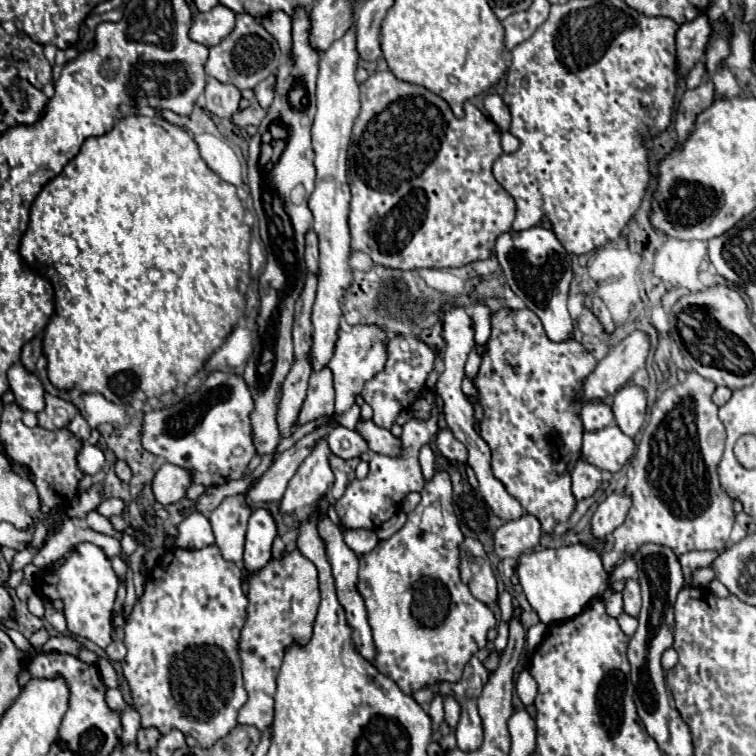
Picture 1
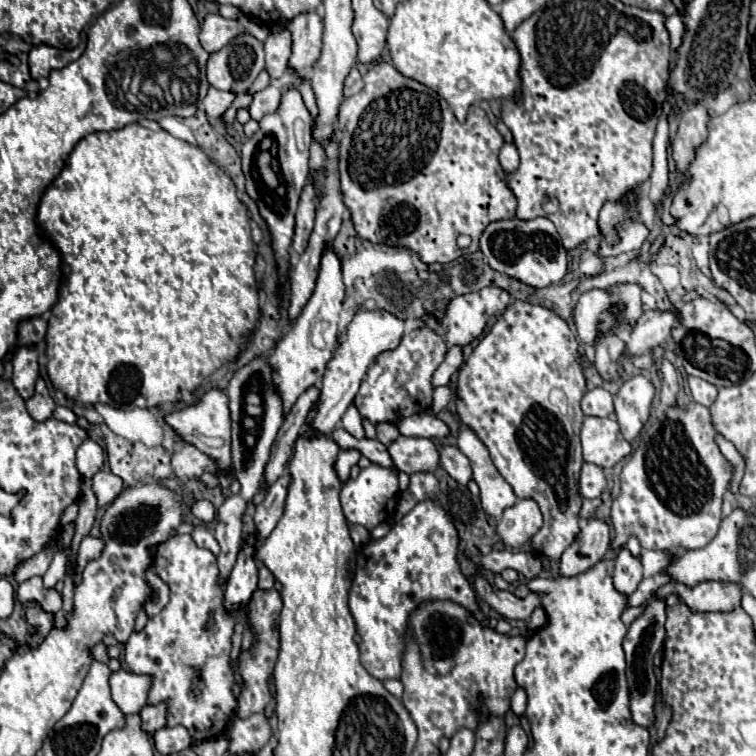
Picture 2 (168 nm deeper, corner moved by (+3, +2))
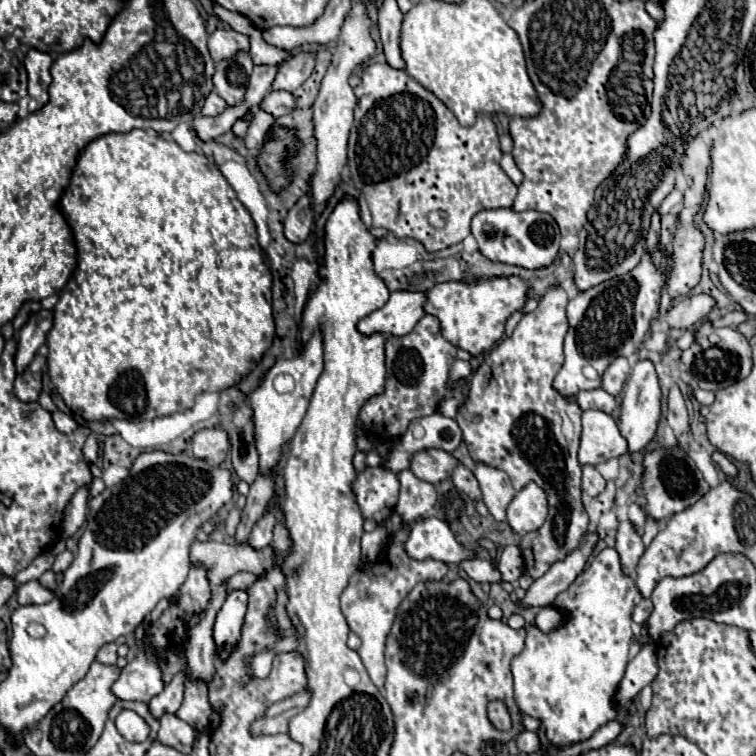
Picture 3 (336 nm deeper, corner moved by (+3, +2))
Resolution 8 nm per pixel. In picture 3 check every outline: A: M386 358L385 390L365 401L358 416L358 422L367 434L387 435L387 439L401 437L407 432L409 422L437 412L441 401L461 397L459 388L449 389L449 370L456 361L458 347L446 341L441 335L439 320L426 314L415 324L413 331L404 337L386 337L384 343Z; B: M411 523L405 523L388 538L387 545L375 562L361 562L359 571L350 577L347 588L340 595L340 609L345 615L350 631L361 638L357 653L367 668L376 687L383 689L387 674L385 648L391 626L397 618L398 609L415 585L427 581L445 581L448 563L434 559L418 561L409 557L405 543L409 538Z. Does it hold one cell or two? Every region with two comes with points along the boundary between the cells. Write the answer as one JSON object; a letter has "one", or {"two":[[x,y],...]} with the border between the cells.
{"A":"one","B":"one"}

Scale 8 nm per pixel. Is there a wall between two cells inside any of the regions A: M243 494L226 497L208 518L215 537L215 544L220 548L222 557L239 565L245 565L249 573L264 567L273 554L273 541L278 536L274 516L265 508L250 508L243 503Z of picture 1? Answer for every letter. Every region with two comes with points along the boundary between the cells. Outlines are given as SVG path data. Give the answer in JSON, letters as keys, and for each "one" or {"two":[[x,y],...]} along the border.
{"A":{"two":[[253,508],[246,523],[242,564]]}}

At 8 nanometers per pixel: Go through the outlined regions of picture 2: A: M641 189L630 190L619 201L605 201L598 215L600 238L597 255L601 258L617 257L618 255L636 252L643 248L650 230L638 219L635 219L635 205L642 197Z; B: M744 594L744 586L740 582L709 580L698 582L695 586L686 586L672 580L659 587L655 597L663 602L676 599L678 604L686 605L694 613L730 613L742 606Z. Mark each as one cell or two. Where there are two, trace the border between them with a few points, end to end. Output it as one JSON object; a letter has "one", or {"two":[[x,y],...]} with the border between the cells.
{"A":"one","B":"one"}

